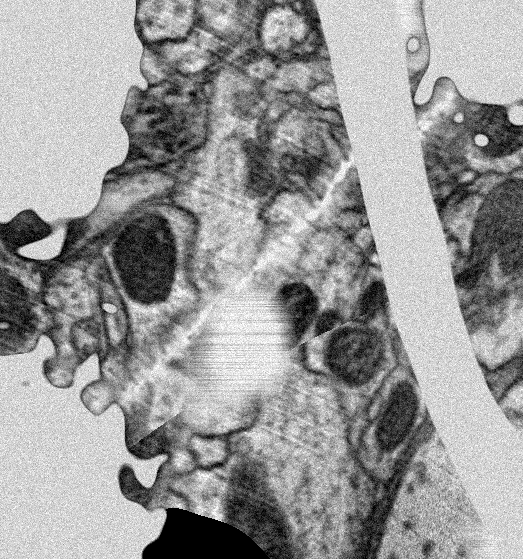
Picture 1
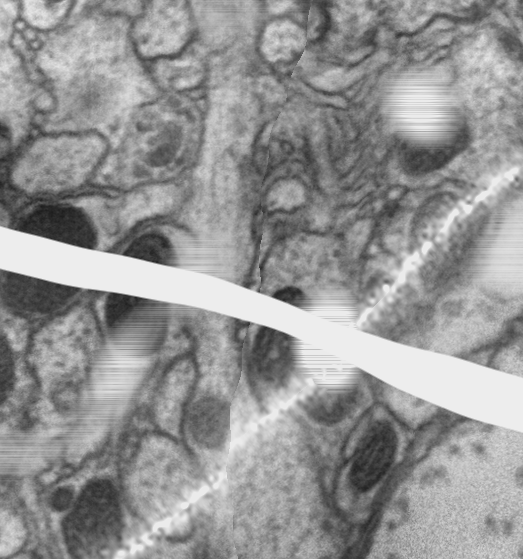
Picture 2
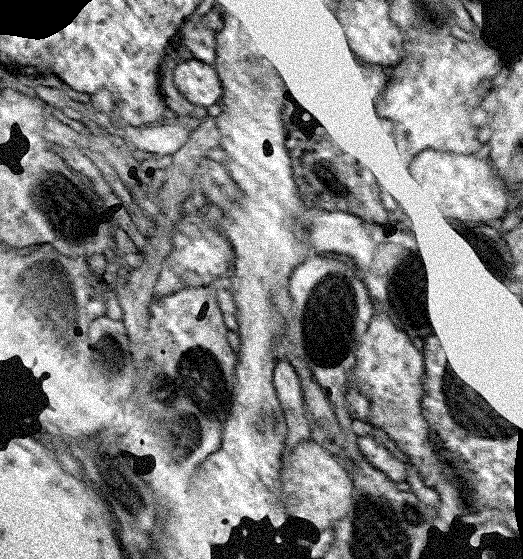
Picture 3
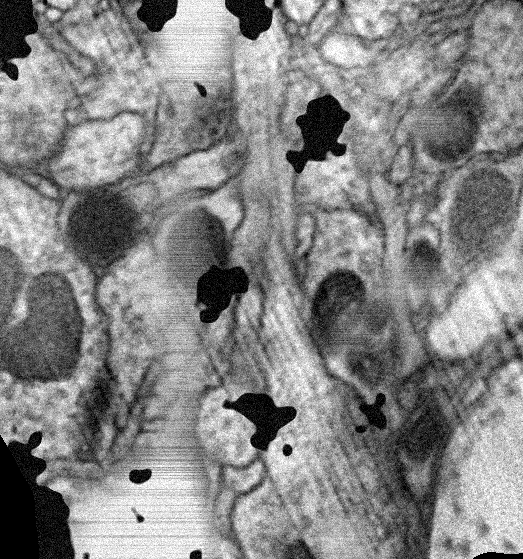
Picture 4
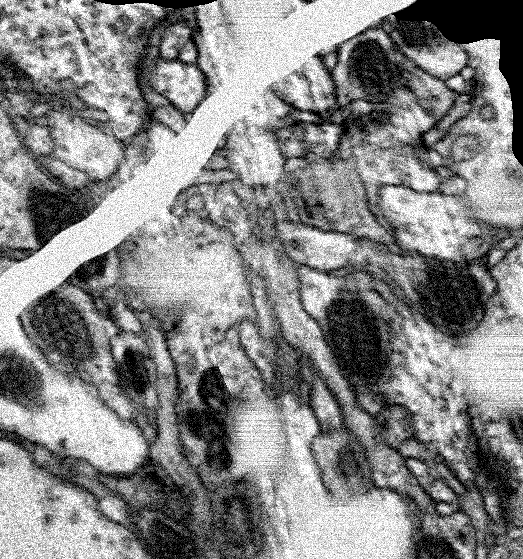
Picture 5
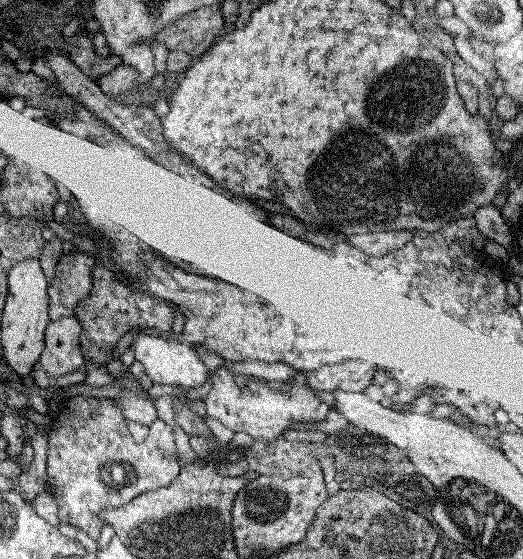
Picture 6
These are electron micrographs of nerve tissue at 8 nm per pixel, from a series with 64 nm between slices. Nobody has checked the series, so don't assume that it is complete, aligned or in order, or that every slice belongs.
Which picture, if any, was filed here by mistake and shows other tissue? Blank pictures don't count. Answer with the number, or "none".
6

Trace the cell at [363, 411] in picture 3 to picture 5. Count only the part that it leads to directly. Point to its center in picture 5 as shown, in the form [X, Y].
[392, 430]

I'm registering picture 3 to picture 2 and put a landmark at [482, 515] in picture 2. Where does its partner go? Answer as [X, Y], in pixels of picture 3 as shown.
[8, 527]

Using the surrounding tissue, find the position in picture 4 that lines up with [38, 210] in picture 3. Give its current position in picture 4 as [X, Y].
[488, 120]

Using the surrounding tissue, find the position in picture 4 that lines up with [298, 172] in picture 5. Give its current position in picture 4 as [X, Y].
[218, 86]

